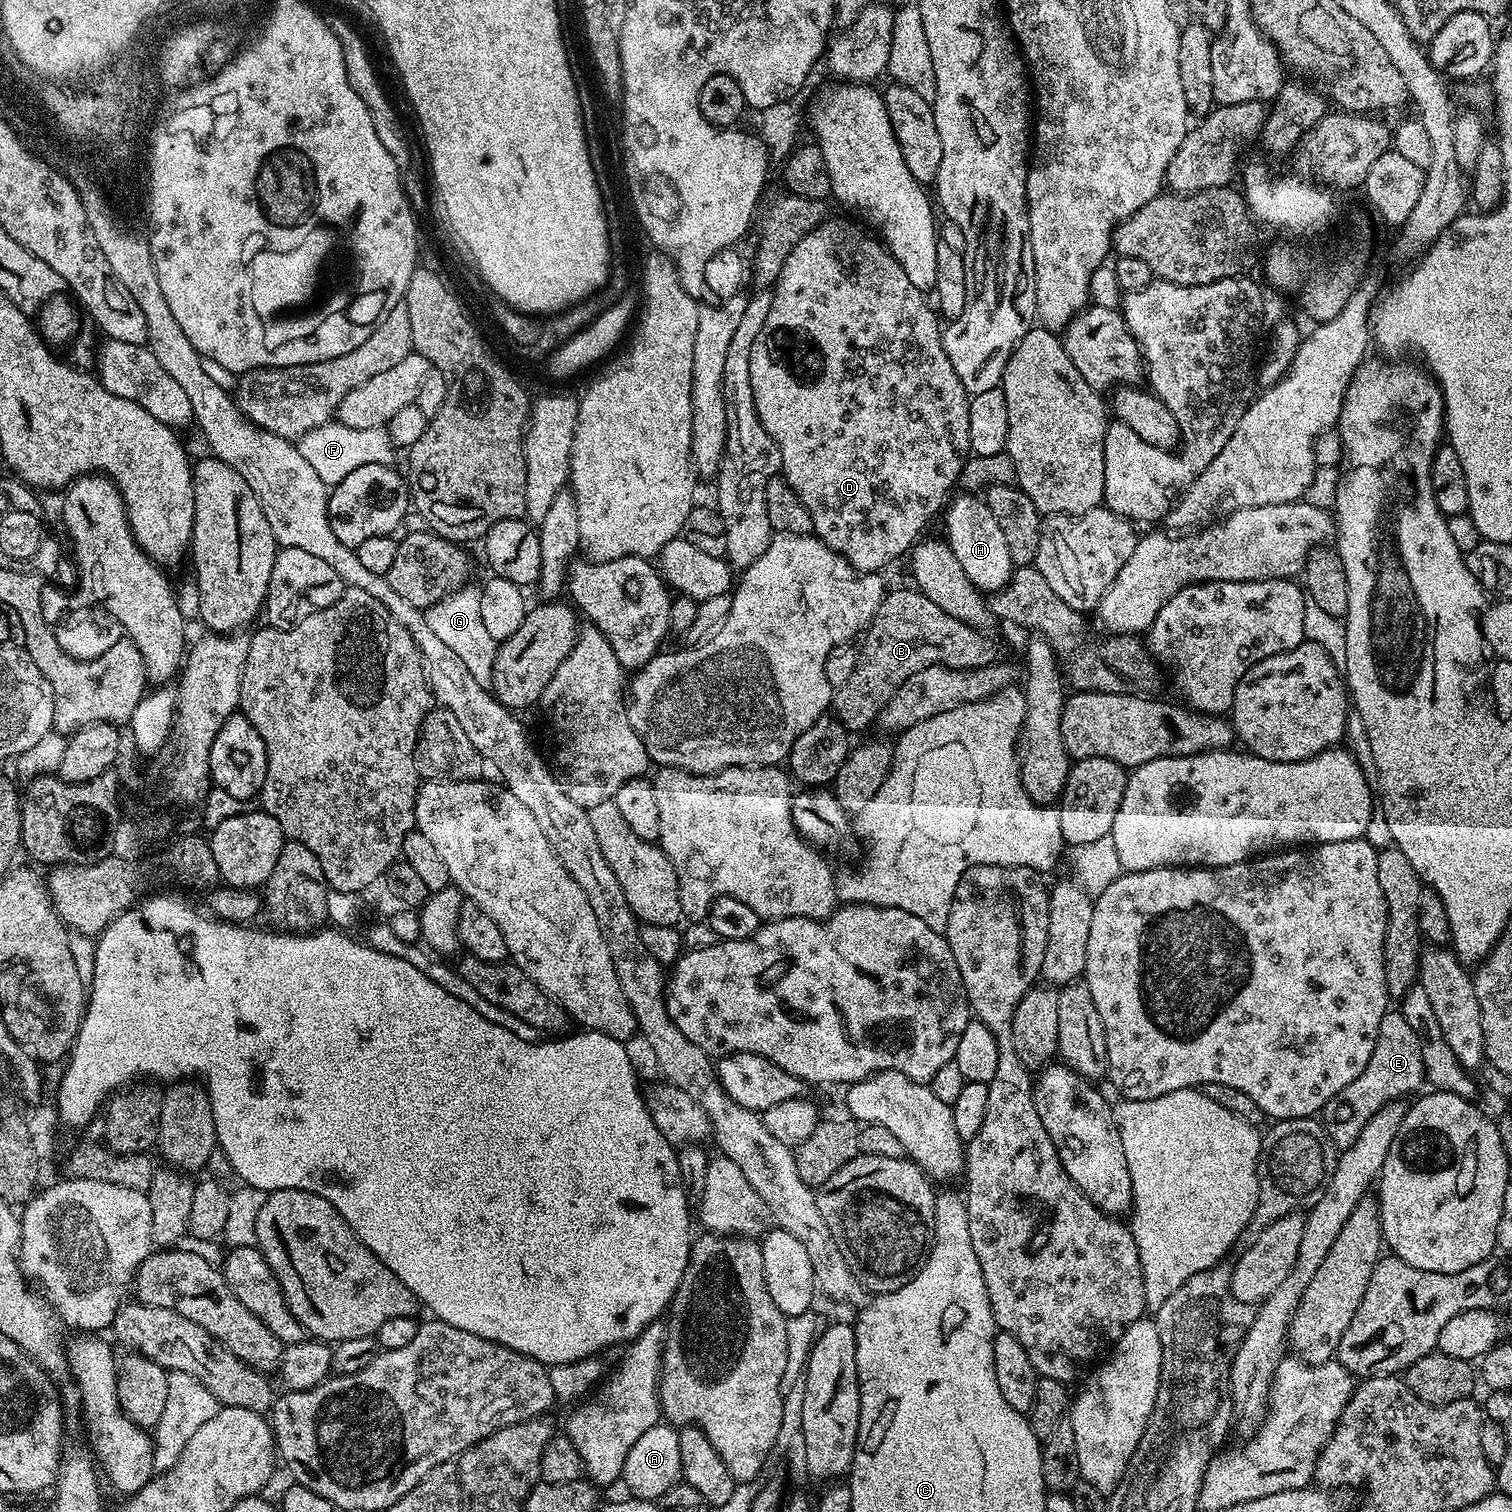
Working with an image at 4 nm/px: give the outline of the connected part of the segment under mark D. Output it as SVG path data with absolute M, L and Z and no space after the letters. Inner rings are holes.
M825 218L818 227L810 230L790 250L790 258L782 266L774 287L771 289L772 302L770 314L766 314L766 326L762 326L758 338L754 338L754 346L750 350L750 386L754 398L758 398L758 386L756 384L780 384L780 386L766 386L768 390L768 404L760 404L756 407L758 418L764 429L780 451L780 466L784 480L802 498L802 506L810 510L810 522L812 531L820 537L822 543L830 546L830 550L837 552L842 558L850 562L850 566L861 574L876 574L887 566L891 560L896 560L900 555L907 553L921 539L924 527L932 519L941 515L942 509L949 503L948 491L957 487L960 473L964 471L964 463L968 460L972 447L970 446L970 418L968 417L969 395L962 386L958 374L954 374L954 366L950 366L950 358L946 358L942 324L938 319L938 312L930 303L929 297L913 286L910 278L906 278L906 270L897 262L891 251L875 235L867 236L860 228L851 224L853 221L832 220ZM796 384L804 384L800 388L800 394L796 394ZM772 390L780 390L780 404L788 404L788 408L772 408ZM832 408L848 408L848 426L842 426L844 420L840 420L838 426L830 426L830 412Z

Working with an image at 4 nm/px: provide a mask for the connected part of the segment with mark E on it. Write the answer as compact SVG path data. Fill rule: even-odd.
M1390 1010L1382 1018L1374 1054L1370 1054L1366 1070L1362 1070L1362 1074L1358 1074L1358 1078L1354 1078L1354 1082L1350 1082L1346 1090L1334 1094L1334 1098L1326 1102L1322 1113L1324 1128L1336 1143L1337 1149L1349 1148L1354 1138L1362 1134L1362 1126L1366 1126L1366 1122L1370 1122L1374 1114L1378 1114L1378 1110L1382 1110L1391 1100L1404 1100L1419 1093L1425 1084L1422 1046L1418 1034L1414 1034L1414 1026L1406 1022L1402 1013Z

